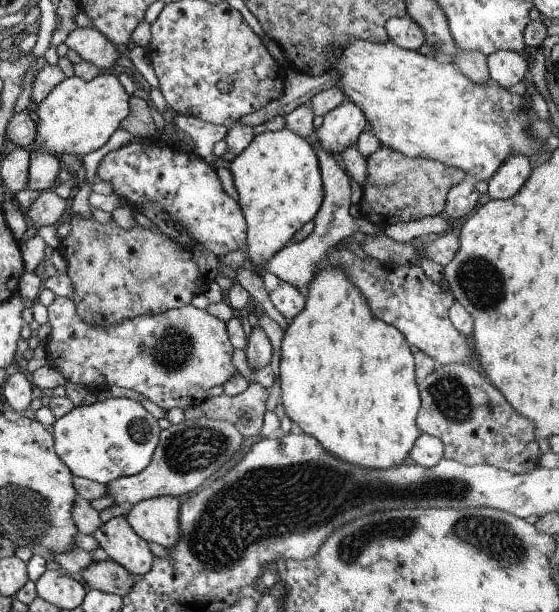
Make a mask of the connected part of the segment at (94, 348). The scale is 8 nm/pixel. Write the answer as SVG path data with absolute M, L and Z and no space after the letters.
M56 296L53 299L53 302L51 302L49 306L46 306L46 311L46 322L49 324L50 328L48 340L43 344L46 364L57 370L67 382L71 382L72 384L83 384L83 386L99 386L99 384L101 384L101 386L119 386L119 388L126 388L127 390L133 390L133 392L139 392L141 396L153 402L153 404L159 406L159 408L164 408L166 410L181 408L185 410L192 405L198 407L208 396L207 390L209 390L209 388L225 384L225 382L233 376L233 372L236 372L236 368L231 364L231 352L233 347L229 342L229 337L225 330L225 323L222 320L211 316L211 314L207 314L205 309L197 309L190 304L165 310L165 312L161 312L161 314L141 315L135 318L121 320L119 324L109 324L109 326L89 326L89 324L85 324L85 322L80 320L79 316L77 316L73 301L60 296Z

